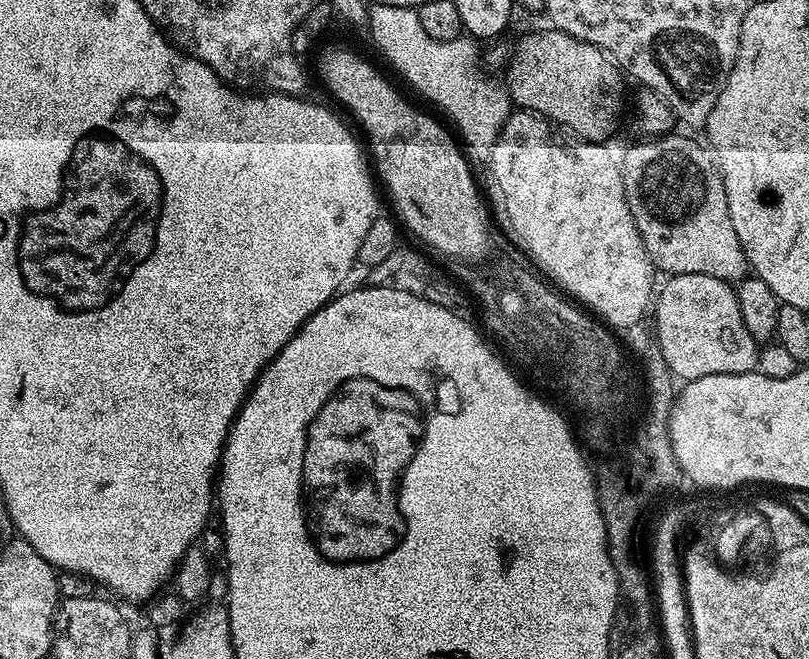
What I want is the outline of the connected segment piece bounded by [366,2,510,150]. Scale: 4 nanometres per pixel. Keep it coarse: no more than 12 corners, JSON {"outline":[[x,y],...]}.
{"outline":[[367,9],[377,50],[472,148],[510,115],[477,41],[438,42],[416,9]]}

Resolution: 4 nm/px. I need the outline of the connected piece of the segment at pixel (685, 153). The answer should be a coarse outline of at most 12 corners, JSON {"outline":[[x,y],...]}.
{"outline":[[688,136],[622,156],[653,269],[749,275],[713,153]]}

